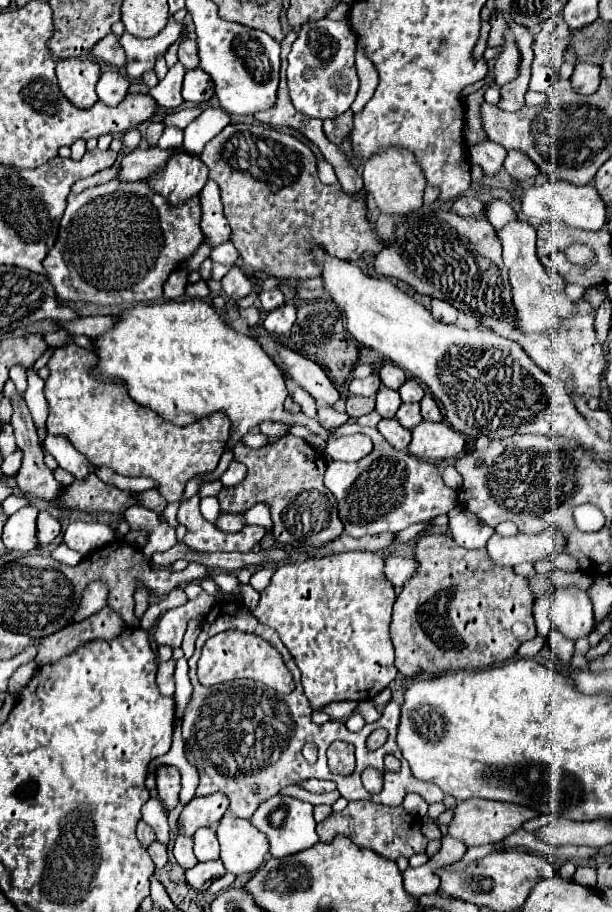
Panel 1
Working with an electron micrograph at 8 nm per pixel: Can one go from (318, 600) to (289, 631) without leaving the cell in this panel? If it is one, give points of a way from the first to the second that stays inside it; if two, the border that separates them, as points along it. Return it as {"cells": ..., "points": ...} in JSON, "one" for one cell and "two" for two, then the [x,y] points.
{"cells":"one","points":[[318,611],[304,617],[296,619],[296,629]]}

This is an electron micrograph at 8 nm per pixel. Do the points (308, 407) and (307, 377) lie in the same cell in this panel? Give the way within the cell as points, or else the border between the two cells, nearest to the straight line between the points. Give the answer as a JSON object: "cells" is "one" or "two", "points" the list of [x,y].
{"cells":"two","points":[[294,385],[301,386],[302,388],[304,388],[304,390],[306,390],[306,392],[309,392],[314,397],[315,403],[317,403],[318,406]]}

